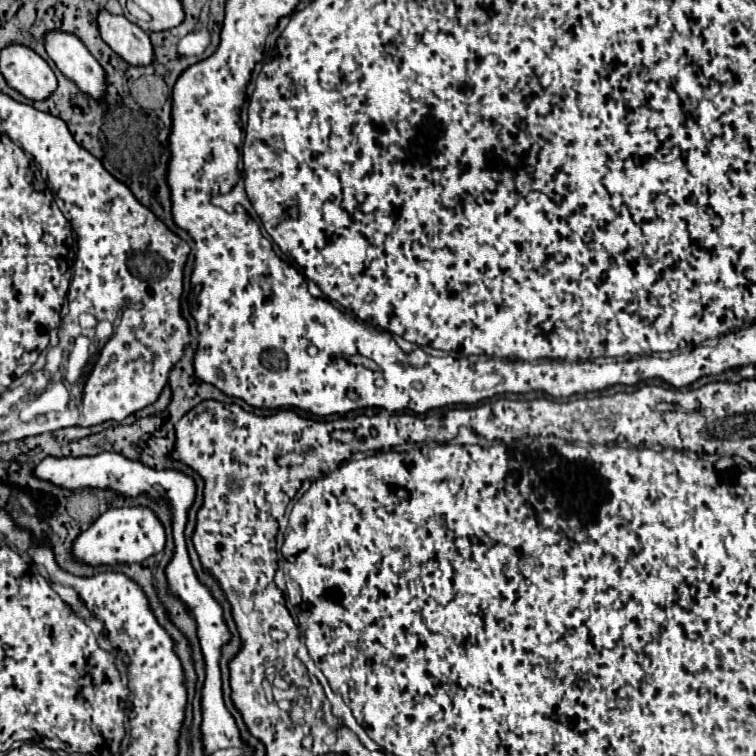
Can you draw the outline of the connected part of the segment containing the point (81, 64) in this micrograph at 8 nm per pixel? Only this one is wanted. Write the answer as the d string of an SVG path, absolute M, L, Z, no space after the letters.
M60 30L46 32L44 46L58 70L74 80L82 92L90 94L92 98L104 96L104 70L78 36Z

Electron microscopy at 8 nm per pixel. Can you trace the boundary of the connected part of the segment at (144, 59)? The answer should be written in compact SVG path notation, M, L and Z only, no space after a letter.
M108 10L98 12L98 30L102 40L128 64L144 66L152 62L152 44L142 28L136 28L126 16Z

